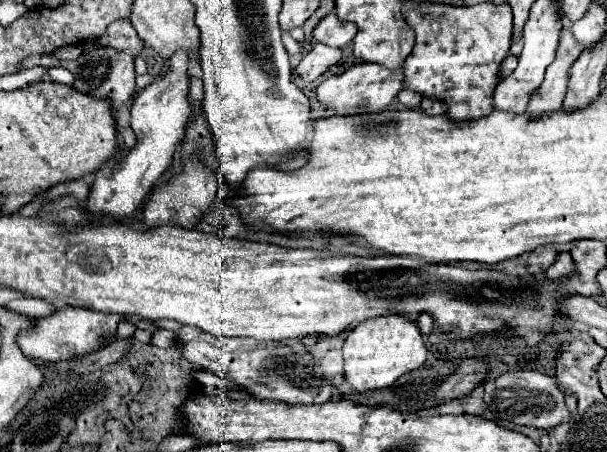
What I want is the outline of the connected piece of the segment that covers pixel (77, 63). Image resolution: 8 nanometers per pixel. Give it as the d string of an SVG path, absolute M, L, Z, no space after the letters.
M96 46L88 52L84 52L80 58L70 60L70 62L60 62L66 70L74 74L74 88L96 96L96 98L108 98L112 102L112 108L116 110L124 100L128 100L134 94L134 56L130 52L116 52L110 46Z

